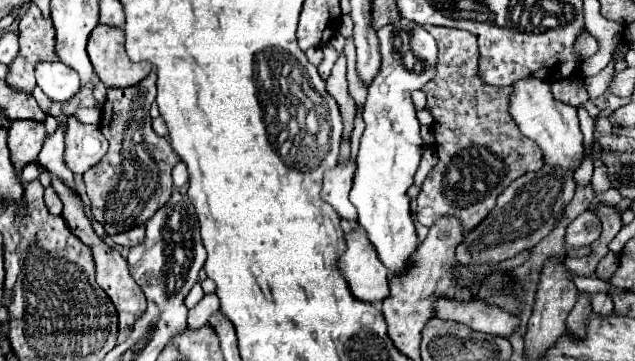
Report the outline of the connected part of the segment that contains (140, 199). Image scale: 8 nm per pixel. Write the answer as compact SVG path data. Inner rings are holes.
M152 70L134 88L110 88L108 98L102 106L100 130L106 136L106 140L110 142L110 148L108 148L106 156L100 160L100 164L96 164L94 168L90 168L84 174L84 182L86 182L86 194L90 198L90 206L92 206L92 216L100 224L106 226L106 232L110 236L144 224L160 206L164 206L168 202L168 198L172 194L172 168L180 162L180 158L178 158L178 154L174 154L170 142L166 138L160 138L152 130L150 104L154 100L156 100L156 74Z

